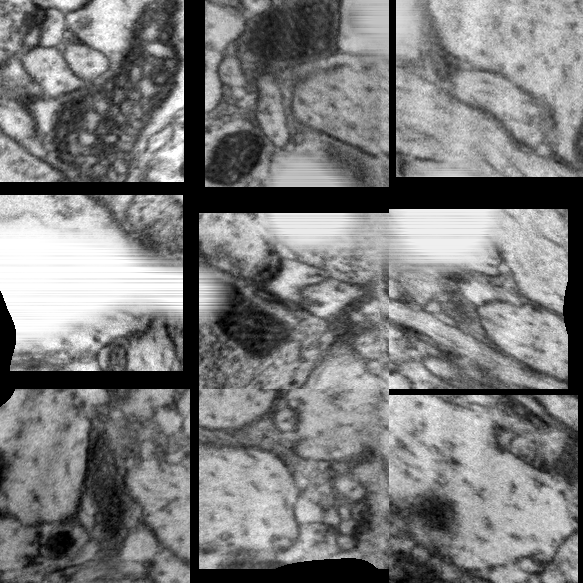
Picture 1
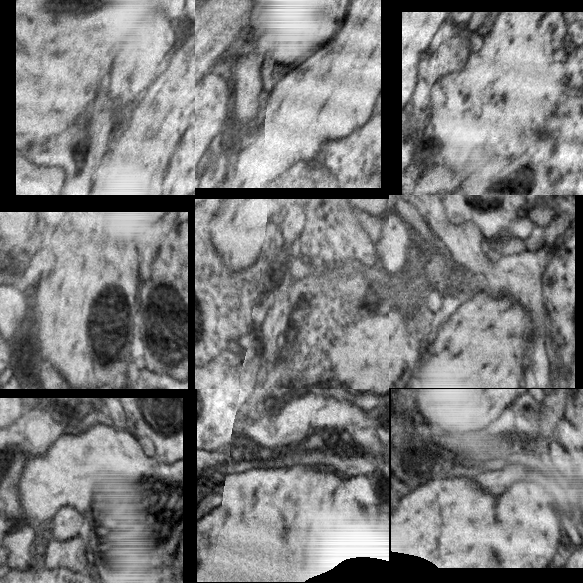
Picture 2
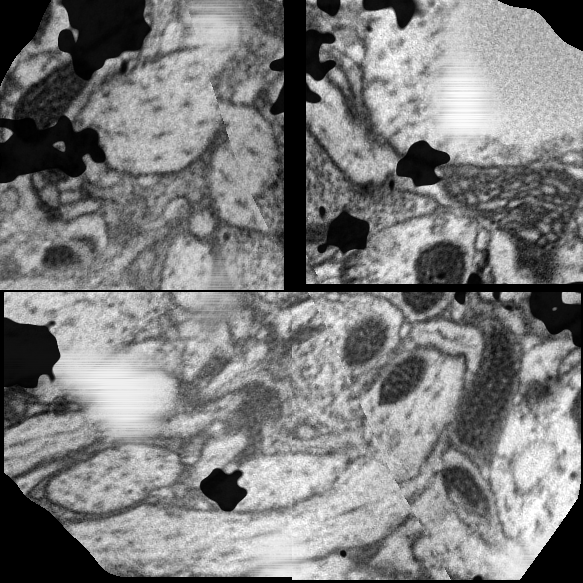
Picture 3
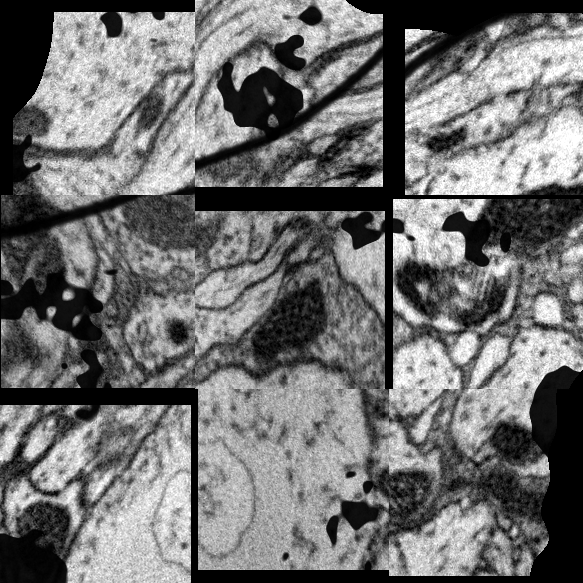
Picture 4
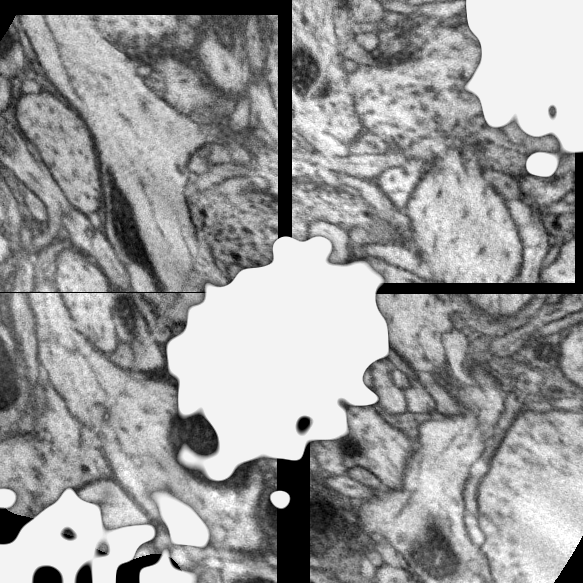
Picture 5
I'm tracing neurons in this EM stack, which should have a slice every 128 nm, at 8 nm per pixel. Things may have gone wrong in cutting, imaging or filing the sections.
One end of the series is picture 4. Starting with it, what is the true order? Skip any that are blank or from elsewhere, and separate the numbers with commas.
4, 1, 3, 2, 5

